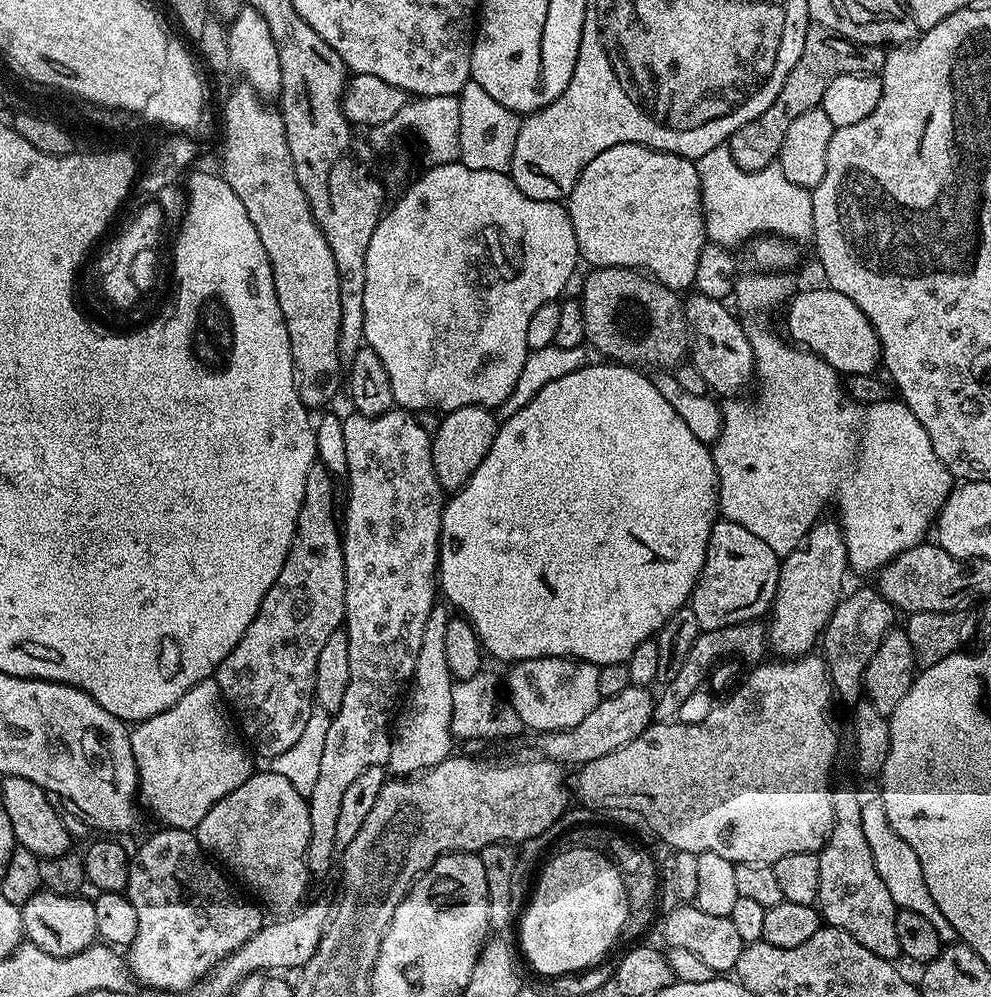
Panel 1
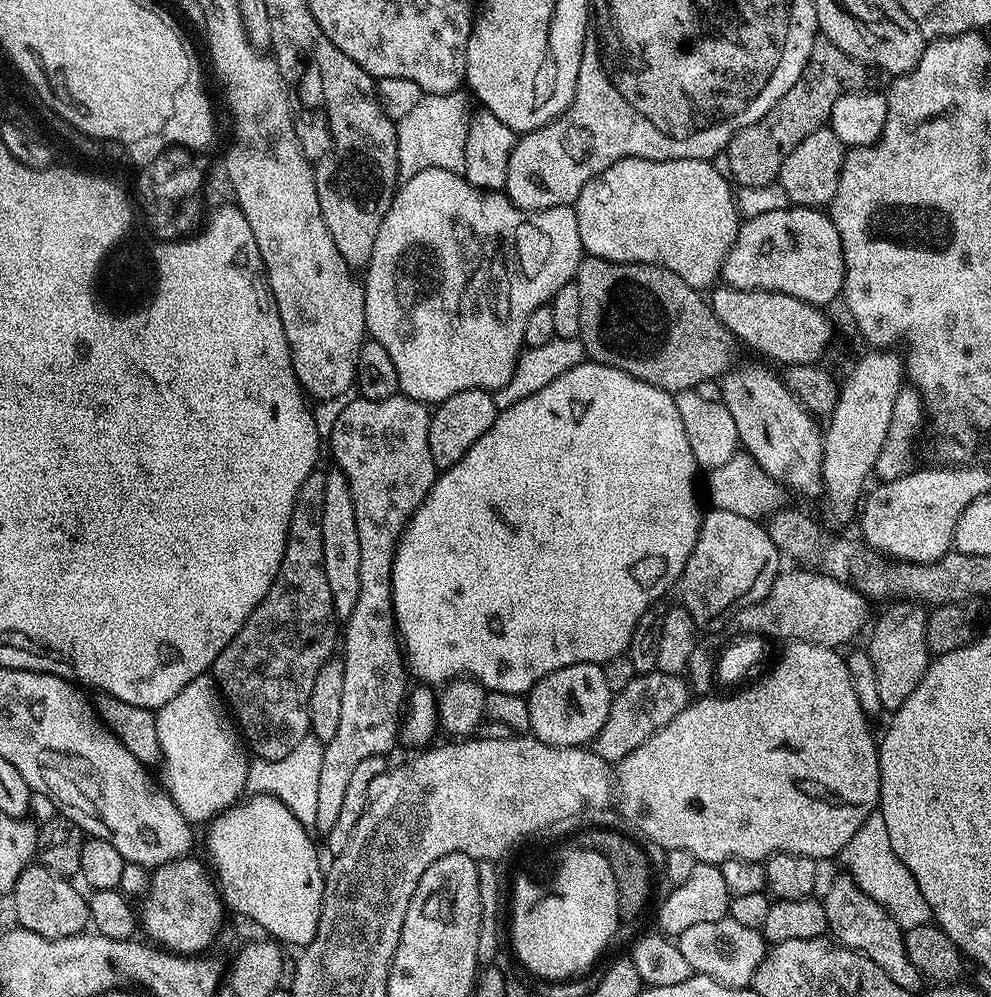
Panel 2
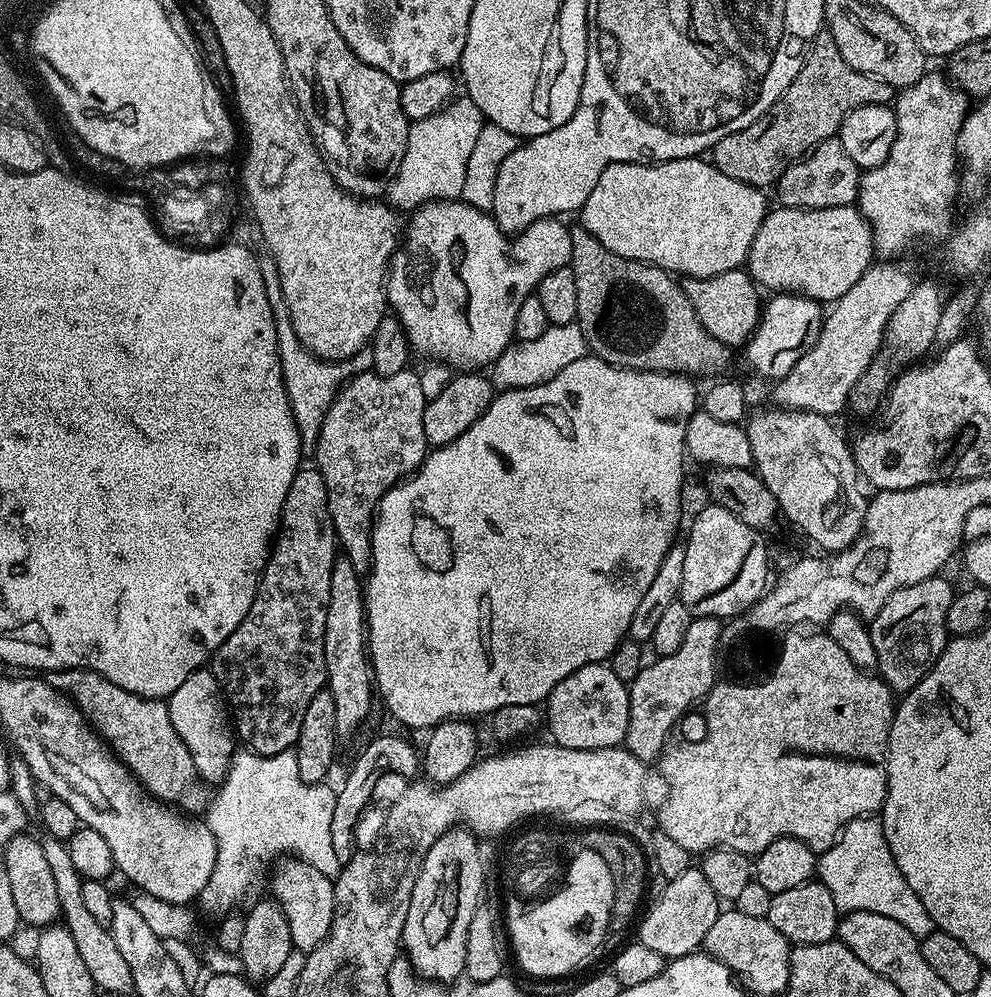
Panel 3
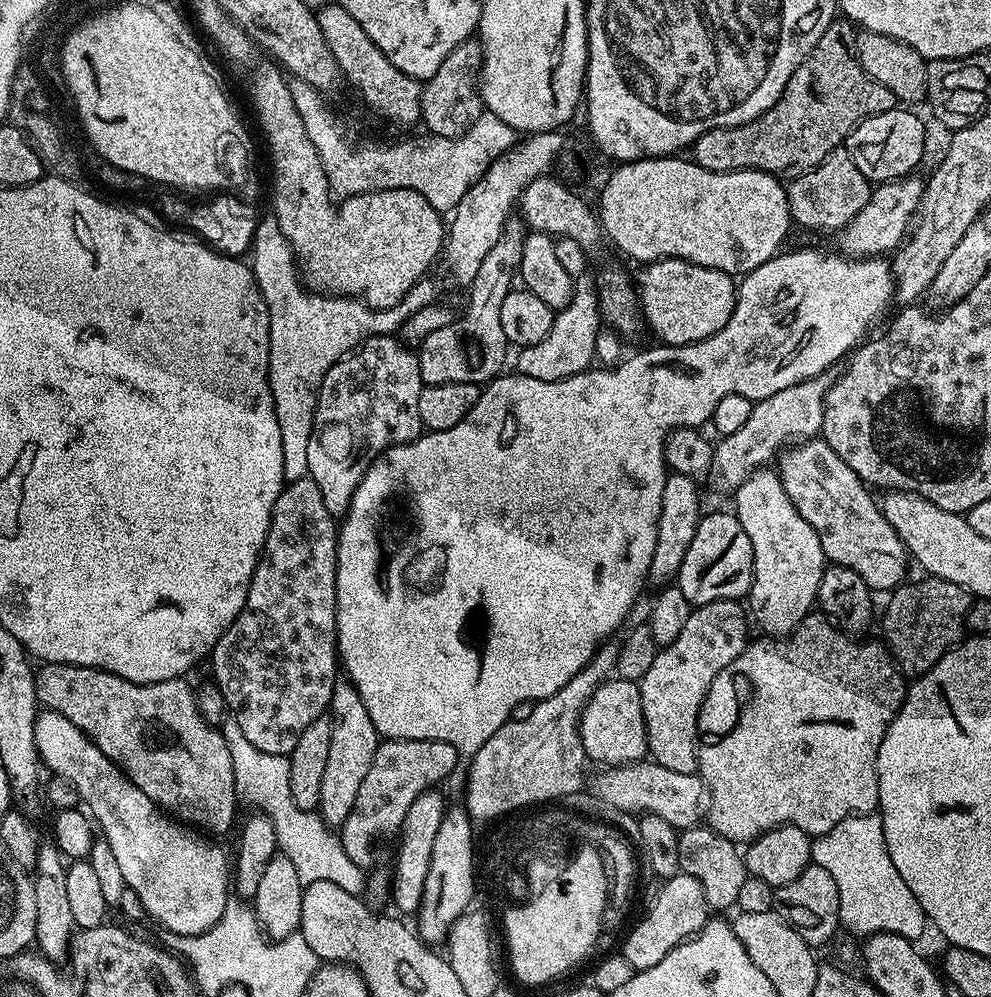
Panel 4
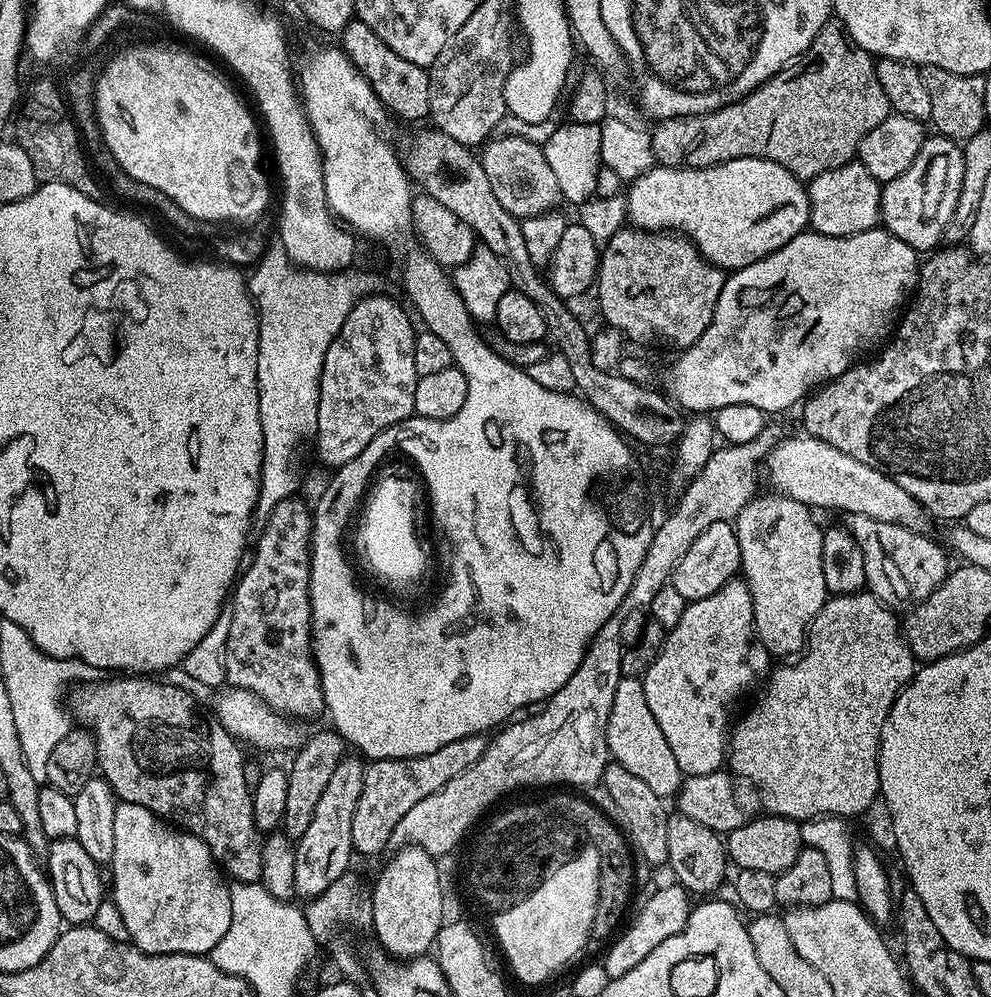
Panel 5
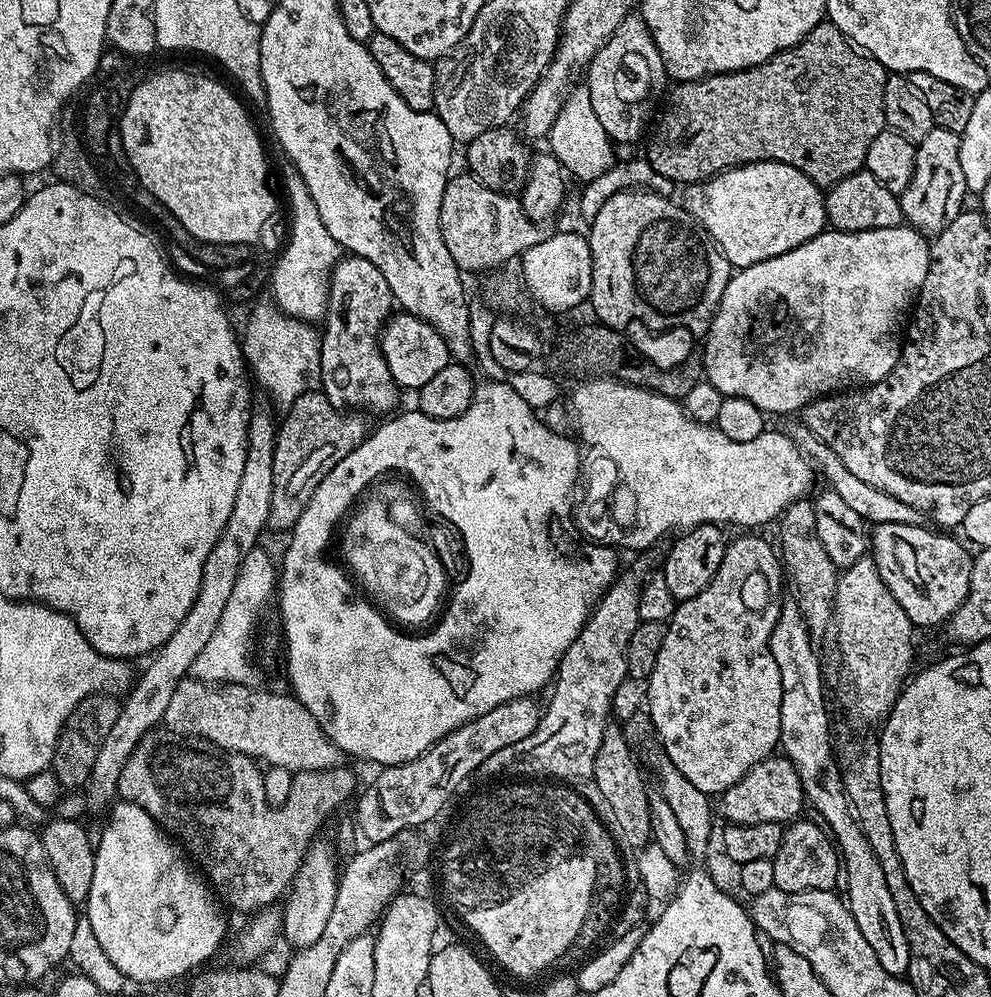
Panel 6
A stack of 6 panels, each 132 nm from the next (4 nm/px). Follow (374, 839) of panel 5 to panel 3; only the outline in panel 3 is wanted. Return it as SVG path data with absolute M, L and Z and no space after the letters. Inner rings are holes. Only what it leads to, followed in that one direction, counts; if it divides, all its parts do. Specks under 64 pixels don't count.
M376 736L360 752L360 757L352 764L352 769L348 772L348 777L344 780L344 785L339 786L336 793L336 803L334 805L334 818L331 819L331 845L338 854L342 862L347 862L354 854L352 843L356 840L356 823L360 820L360 815L364 812L364 807L372 800L372 795L376 792L376 783L389 772L392 776L404 776L407 772L412 772L421 767L422 756L408 740L403 740L400 736Z

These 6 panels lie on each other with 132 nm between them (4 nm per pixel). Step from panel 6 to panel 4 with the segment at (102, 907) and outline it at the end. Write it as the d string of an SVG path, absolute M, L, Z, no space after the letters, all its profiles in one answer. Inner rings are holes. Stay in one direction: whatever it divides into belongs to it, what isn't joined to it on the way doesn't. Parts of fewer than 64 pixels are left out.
M44 710L33 724L34 742L43 767L47 771L49 768L53 777L70 781L78 790L99 835L114 850L125 885L138 894L147 919L157 920L163 931L176 935L209 931L221 918L230 895L229 857L224 857L218 845L208 845L199 831L185 826L146 798L70 718Z

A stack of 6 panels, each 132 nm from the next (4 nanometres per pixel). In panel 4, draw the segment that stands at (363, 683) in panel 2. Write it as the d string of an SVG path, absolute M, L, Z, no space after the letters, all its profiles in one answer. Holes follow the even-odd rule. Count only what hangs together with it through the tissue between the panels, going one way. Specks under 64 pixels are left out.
M395 335L371 336L355 352L348 353L334 366L330 366L326 378L322 378L316 399L314 430L310 434L310 446L306 451L310 462L308 475L314 482L318 482L326 510L330 510L332 516L343 518L348 515L354 490L358 482L362 482L364 471L377 454L395 444L409 444L425 431L422 418L418 418L418 394L422 394L425 387L418 370L417 353Z

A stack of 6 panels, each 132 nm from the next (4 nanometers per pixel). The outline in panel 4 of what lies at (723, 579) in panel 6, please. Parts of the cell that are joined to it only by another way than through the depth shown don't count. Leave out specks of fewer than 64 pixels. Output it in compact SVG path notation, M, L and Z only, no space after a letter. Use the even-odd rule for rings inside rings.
M719 600L693 607L686 627L674 642L657 651L650 670L639 680L648 756L666 770L697 775L698 714L710 682L750 643L750 620L740 600Z

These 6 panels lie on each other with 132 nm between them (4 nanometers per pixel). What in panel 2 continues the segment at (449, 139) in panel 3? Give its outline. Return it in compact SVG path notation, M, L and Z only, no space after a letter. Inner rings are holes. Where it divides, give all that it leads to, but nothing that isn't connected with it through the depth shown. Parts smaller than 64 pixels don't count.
M457 90L450 94L424 94L413 109L396 124L398 142L398 177L401 181L414 178L422 170L441 168L463 173L466 162L466 134L470 134L470 122L474 104L469 93Z

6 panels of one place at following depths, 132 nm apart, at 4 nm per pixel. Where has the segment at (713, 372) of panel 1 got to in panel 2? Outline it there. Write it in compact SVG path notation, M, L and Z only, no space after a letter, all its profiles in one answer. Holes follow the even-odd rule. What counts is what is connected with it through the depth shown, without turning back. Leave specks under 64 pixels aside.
M740 364L728 369L719 377L722 400L726 410L734 417L734 426L738 426L740 448L770 474L779 484L783 484L789 493L797 492L800 496L819 497L824 491L822 478L822 458L824 457L824 437L821 425L814 419L811 412L807 412L796 401L794 394L790 394L779 375L766 370L760 364Z

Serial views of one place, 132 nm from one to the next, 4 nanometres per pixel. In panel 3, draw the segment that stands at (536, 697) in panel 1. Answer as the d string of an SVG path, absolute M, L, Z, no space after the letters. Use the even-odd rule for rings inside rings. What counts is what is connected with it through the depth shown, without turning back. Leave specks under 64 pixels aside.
M607 663L587 664L562 678L548 695L546 707L546 724L548 720L548 732L552 735L549 737L564 748L594 750L624 743L630 718L628 684Z

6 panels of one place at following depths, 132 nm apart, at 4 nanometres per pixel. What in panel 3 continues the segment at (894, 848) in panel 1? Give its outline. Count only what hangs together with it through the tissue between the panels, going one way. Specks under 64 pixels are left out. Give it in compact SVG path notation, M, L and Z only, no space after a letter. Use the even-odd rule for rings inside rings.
M879 815L859 816L845 824L834 846L819 853L816 876L834 897L837 913L866 910L886 914L886 918L894 918L894 922L906 926L906 930L918 938L929 936L934 930L926 906L922 906L918 894L910 890L910 882L902 878L902 870L898 870L898 862L894 862L894 854L890 854L884 821Z

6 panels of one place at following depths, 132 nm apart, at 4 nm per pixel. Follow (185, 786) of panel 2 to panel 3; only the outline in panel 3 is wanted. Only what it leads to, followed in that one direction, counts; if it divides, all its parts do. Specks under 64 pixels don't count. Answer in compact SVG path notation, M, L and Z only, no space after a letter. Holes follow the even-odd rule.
M207 667L199 668L178 690L167 697L166 703L170 710L170 722L182 738L186 750L190 752L190 758L194 760L196 773L205 782L223 781L231 766L234 753L234 728L226 715L226 701L220 691L220 683Z

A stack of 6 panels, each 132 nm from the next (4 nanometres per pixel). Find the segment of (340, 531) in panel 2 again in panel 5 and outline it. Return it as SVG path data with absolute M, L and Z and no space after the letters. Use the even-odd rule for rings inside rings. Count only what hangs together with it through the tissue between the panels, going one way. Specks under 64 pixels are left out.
M345 755L338 762L326 790L322 790L322 798L318 798L318 806L314 806L313 821L306 832L295 841L296 861L294 862L294 884L296 896L315 898L320 896L330 885L338 882L338 878L349 871L354 849L352 846L352 823L354 810L358 806L358 798L362 798L362 782L365 765L355 755Z

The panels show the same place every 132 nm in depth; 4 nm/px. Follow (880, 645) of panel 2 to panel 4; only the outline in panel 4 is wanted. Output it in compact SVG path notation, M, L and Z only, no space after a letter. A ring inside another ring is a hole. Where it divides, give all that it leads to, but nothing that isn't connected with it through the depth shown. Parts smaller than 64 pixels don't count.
M923 578L924 580L916 580L911 582L905 582L900 585L899 588L895 589L887 597L888 609L884 612L884 637L882 637L882 643L887 648L888 653L891 654L892 659L896 662L896 667L904 673L905 677L908 678L919 678L924 676L938 663L938 661L944 657L952 648L955 648L957 644L961 643L966 636L966 625L968 623L968 609L970 607L970 596L969 593L965 592L964 589L957 586L954 582L946 582L945 580L937 580L935 578Z

